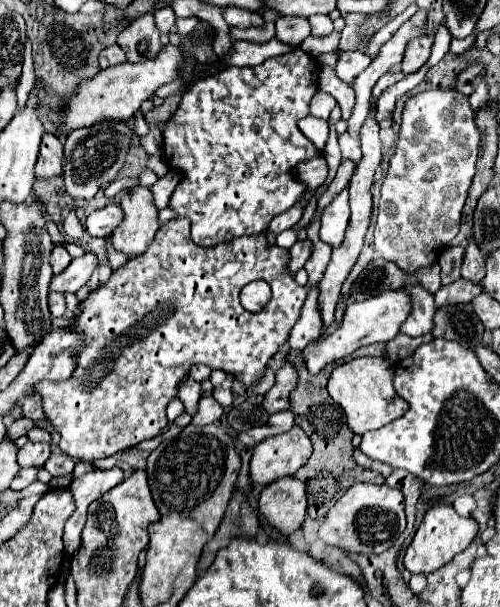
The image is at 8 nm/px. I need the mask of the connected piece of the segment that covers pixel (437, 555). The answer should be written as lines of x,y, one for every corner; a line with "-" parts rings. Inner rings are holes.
435,505
427,511
421,527
417,529
411,545
407,547
407,553
405,553
405,559
403,559
403,565
409,573
417,575
429,575
437,569
441,569
443,565
447,565
457,553
465,551
473,539
477,537
477,523
475,519
467,519
467,517
461,517
455,513
453,507
449,505

